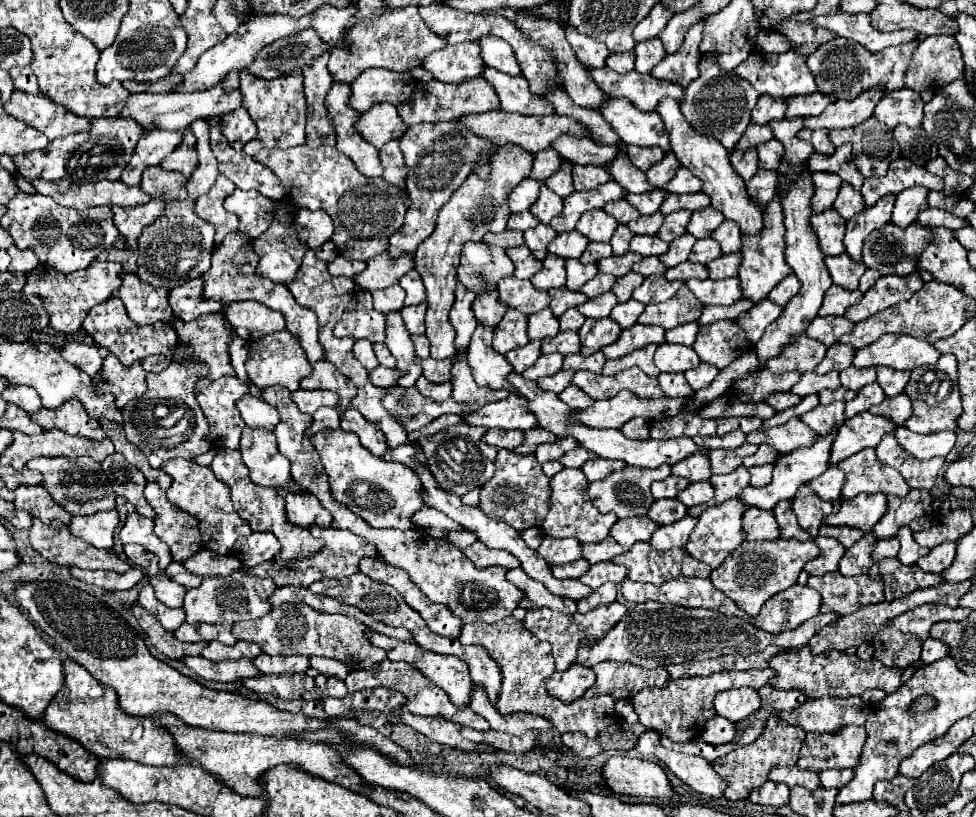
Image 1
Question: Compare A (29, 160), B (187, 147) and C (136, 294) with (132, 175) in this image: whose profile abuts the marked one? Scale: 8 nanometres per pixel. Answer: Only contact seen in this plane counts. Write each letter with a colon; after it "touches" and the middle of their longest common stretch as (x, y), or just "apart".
A: touches (130, 157)
B: touches (173, 149)
C: apart

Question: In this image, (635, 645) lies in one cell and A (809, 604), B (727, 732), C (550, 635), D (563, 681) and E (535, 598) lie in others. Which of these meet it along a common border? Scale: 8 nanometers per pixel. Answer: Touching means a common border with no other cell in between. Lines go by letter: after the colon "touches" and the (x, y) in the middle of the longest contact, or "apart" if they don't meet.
A: touches (782, 632)
B: apart
C: touches (612, 628)
D: touches (583, 665)
E: apart

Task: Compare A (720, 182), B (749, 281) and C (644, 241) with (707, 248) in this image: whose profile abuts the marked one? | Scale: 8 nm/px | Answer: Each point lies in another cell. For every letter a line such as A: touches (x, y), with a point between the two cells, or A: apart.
A: apart
B: apart
C: apart

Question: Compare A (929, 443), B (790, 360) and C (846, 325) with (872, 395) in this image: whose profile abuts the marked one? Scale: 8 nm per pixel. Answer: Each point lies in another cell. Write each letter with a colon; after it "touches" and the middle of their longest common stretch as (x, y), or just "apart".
A: apart
B: apart
C: apart

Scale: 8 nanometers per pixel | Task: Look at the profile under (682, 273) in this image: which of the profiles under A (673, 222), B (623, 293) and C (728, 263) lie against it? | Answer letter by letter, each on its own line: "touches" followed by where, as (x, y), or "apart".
A: apart
B: apart
C: touches (707, 270)

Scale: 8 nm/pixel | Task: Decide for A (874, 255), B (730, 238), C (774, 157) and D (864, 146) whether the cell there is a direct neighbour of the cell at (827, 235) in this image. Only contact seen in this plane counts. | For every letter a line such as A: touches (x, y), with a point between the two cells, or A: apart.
A: apart
B: apart
C: apart
D: apart

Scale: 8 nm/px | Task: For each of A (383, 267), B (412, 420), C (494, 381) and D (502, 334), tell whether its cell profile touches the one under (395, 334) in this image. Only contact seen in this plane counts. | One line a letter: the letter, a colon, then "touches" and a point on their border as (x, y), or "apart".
A: apart
B: touches (404, 388)
C: apart
D: apart

